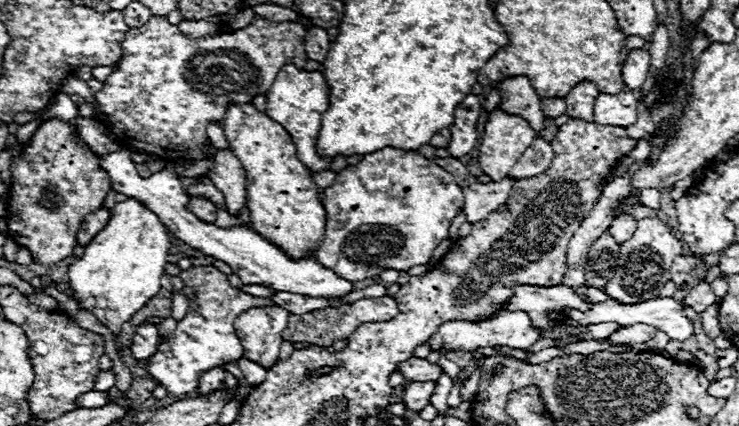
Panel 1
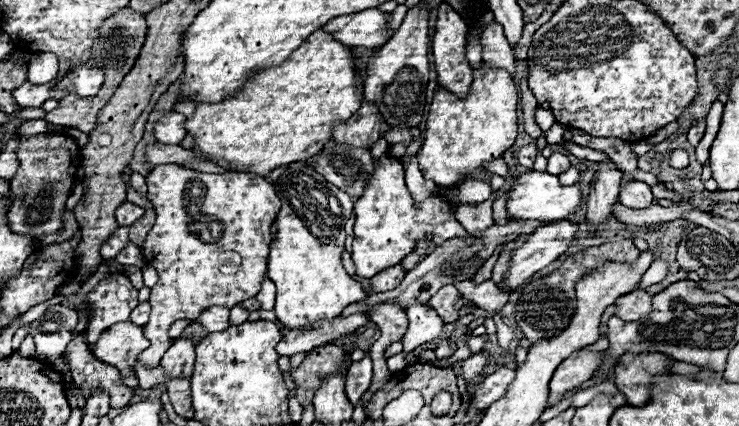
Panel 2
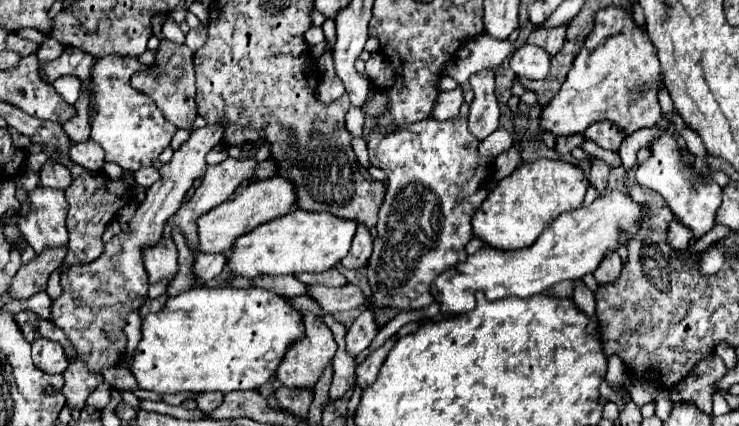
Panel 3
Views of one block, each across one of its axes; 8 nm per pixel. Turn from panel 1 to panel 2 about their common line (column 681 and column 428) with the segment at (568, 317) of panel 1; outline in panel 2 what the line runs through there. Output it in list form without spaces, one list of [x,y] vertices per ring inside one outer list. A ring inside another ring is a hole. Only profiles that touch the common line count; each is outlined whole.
[[[416,304],[406,310],[408,314],[408,332],[404,334],[404,350],[410,352],[424,342],[432,342],[444,336],[444,322],[430,304]]]

